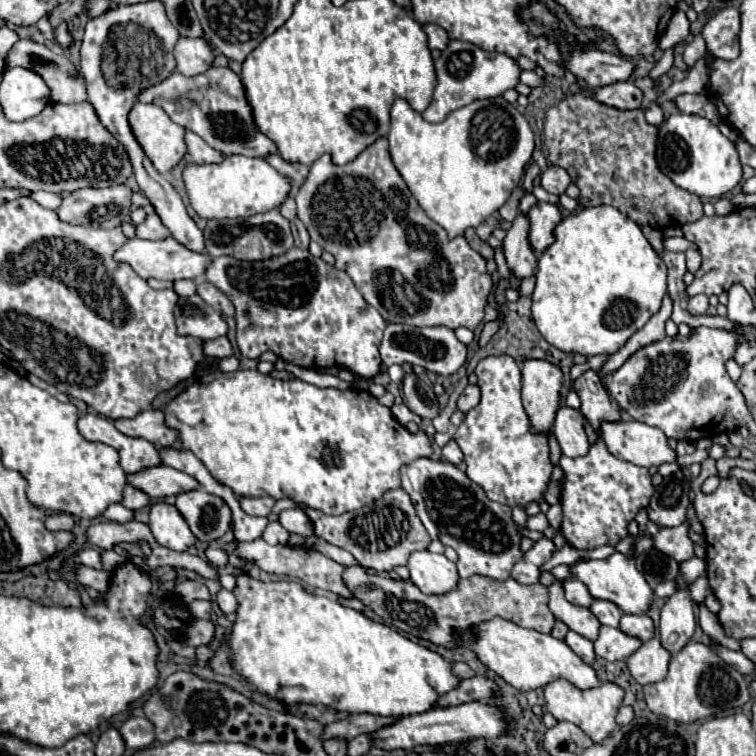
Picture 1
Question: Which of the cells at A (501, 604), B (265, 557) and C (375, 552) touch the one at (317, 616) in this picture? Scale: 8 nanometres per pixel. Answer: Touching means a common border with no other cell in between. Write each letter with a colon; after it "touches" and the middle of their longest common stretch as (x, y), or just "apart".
A: touches (394, 628)
B: touches (293, 579)
C: apart

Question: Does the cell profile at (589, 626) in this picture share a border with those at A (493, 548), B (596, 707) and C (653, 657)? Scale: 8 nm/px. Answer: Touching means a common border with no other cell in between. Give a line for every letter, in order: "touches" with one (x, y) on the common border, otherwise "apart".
A: apart
B: apart
C: apart

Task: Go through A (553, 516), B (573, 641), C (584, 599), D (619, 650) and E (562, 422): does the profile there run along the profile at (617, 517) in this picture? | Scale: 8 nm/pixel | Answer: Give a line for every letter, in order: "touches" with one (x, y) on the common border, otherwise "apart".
A: touches (562, 514)
B: apart
C: apart
D: apart
E: touches (576, 456)

